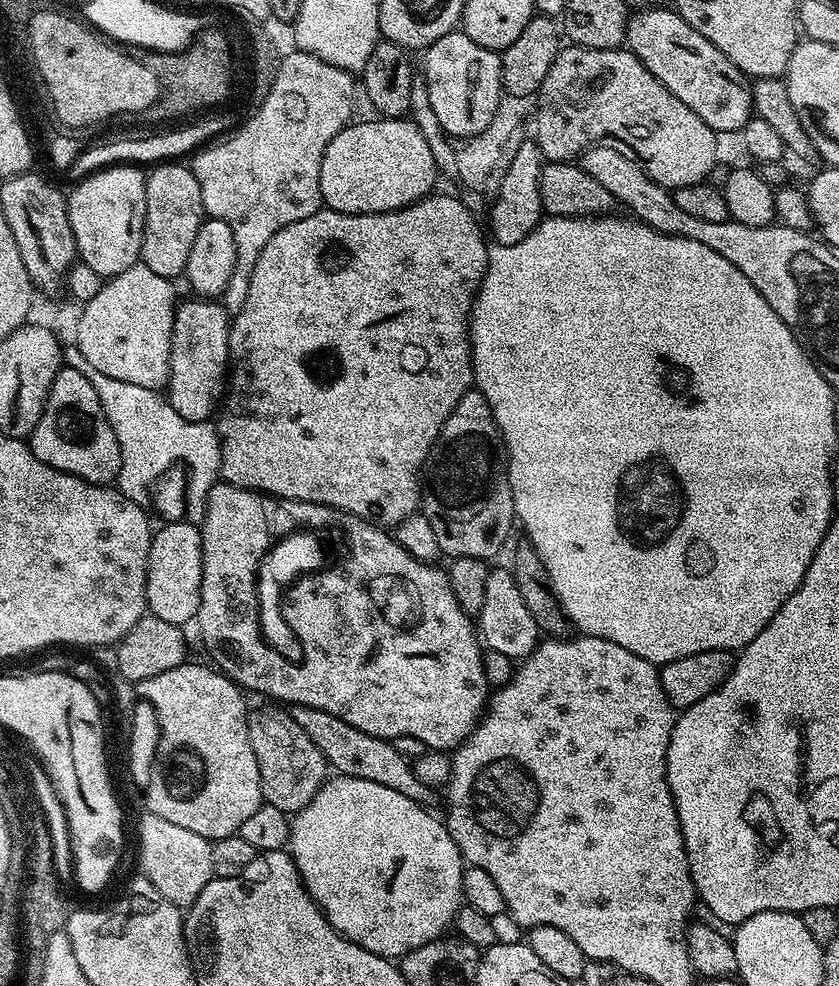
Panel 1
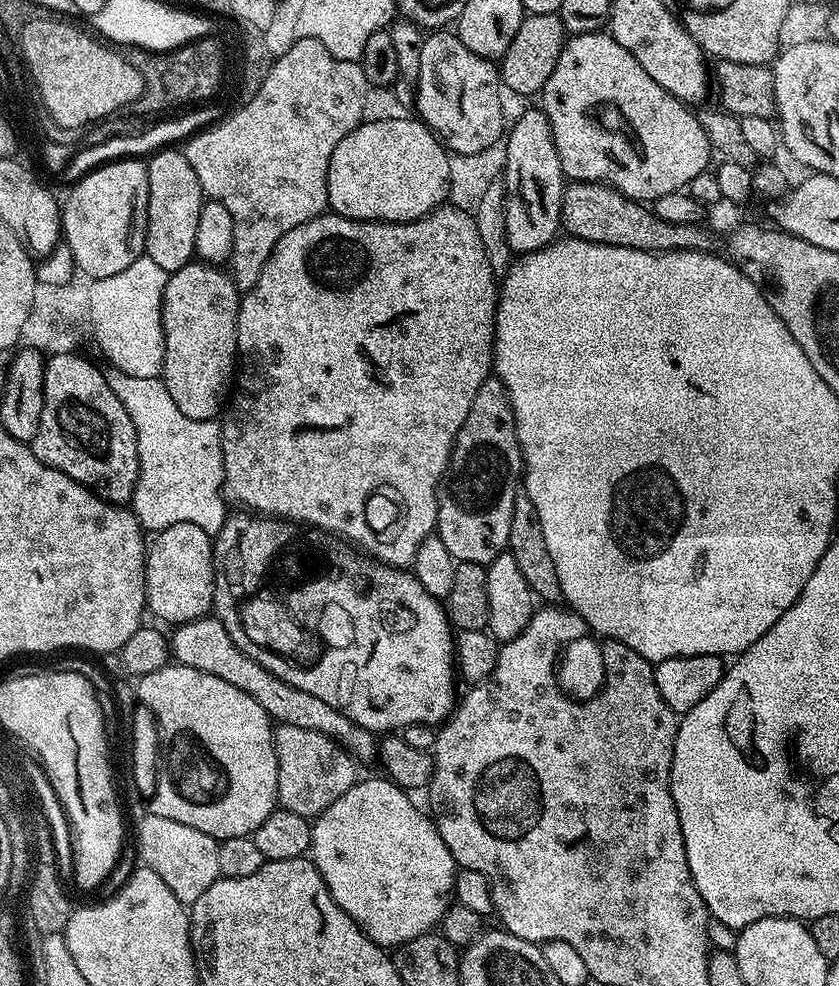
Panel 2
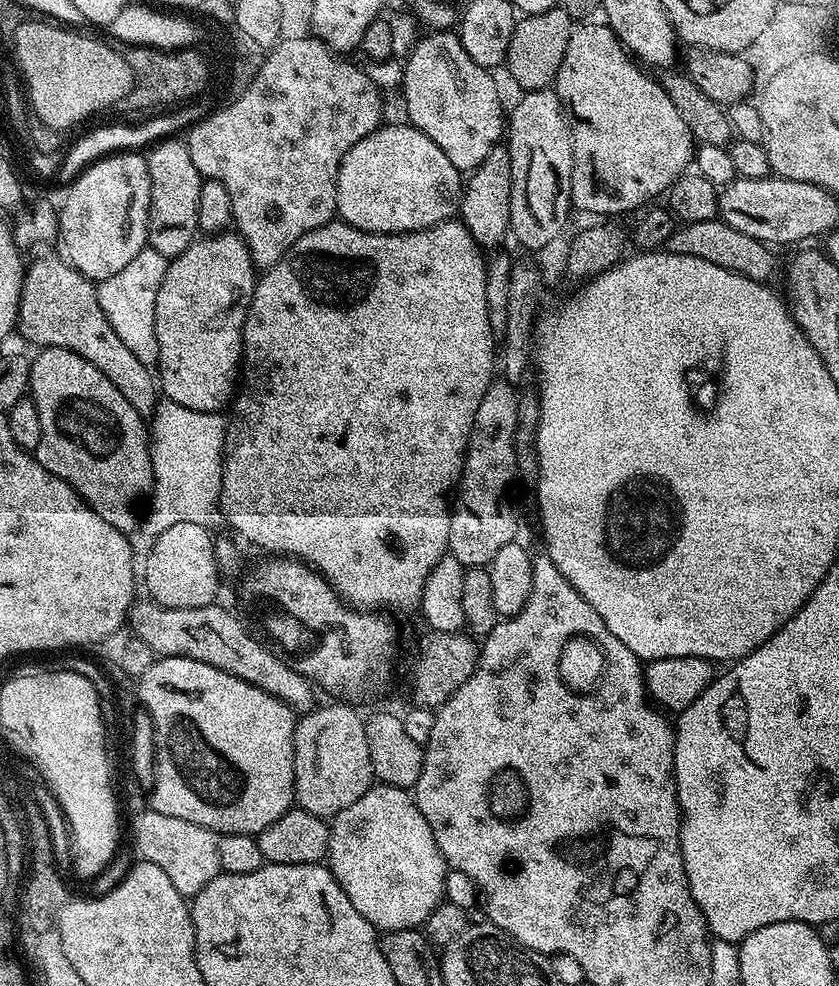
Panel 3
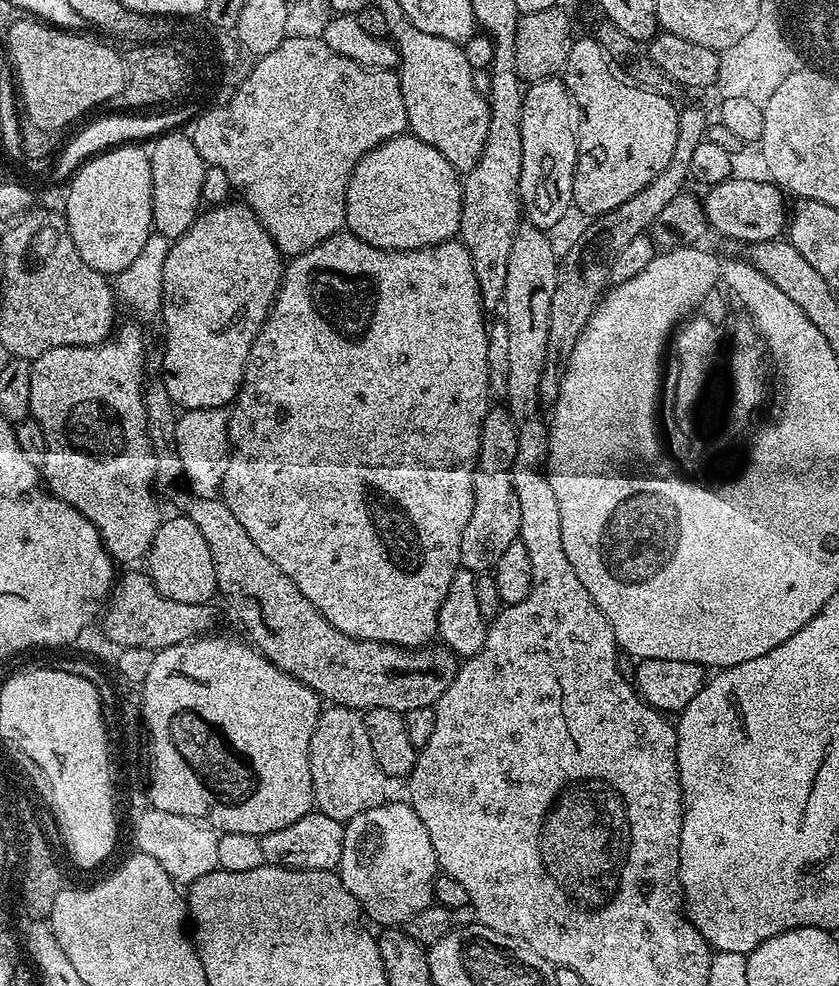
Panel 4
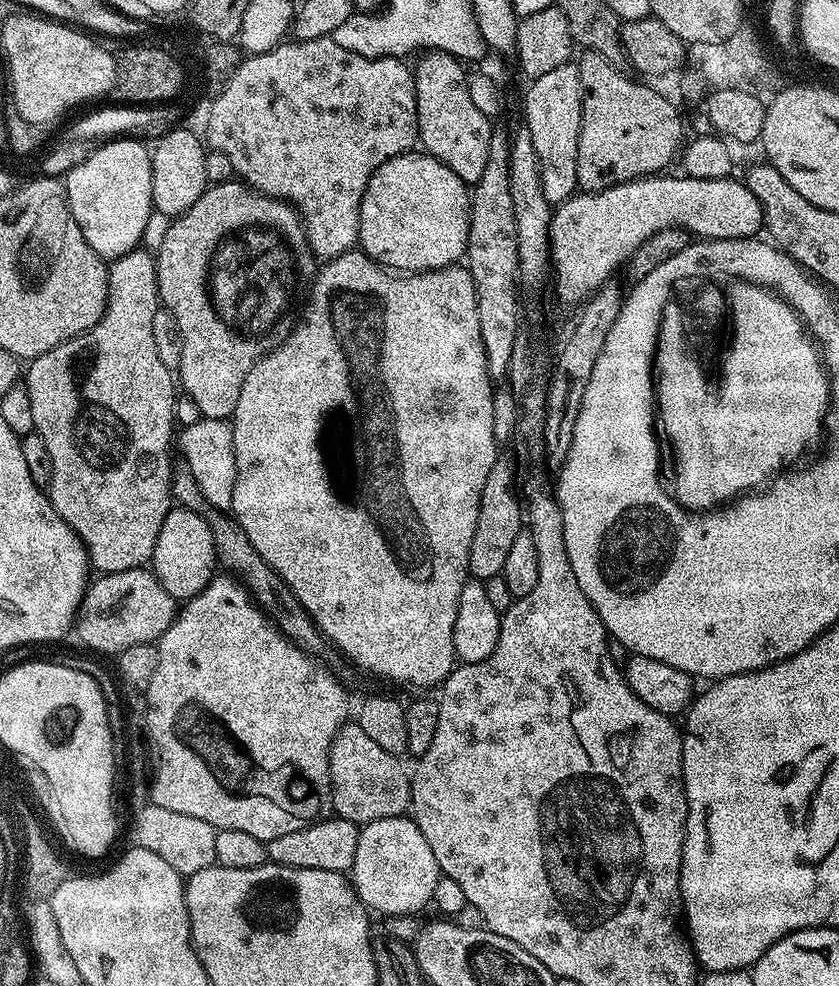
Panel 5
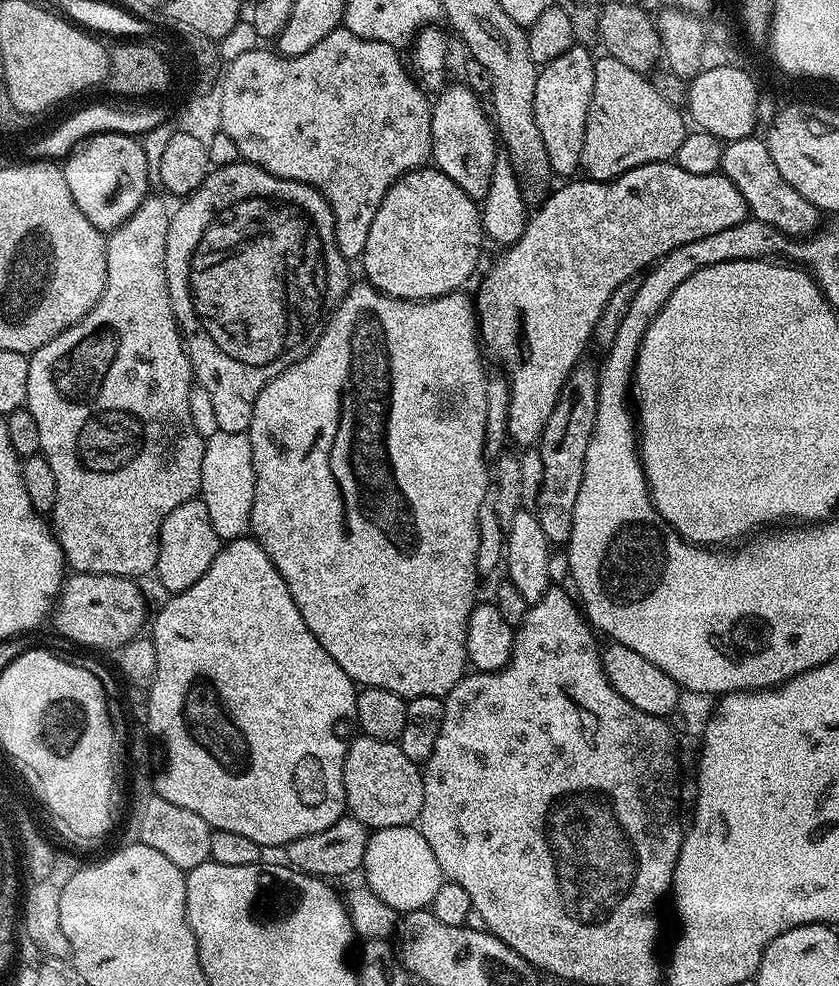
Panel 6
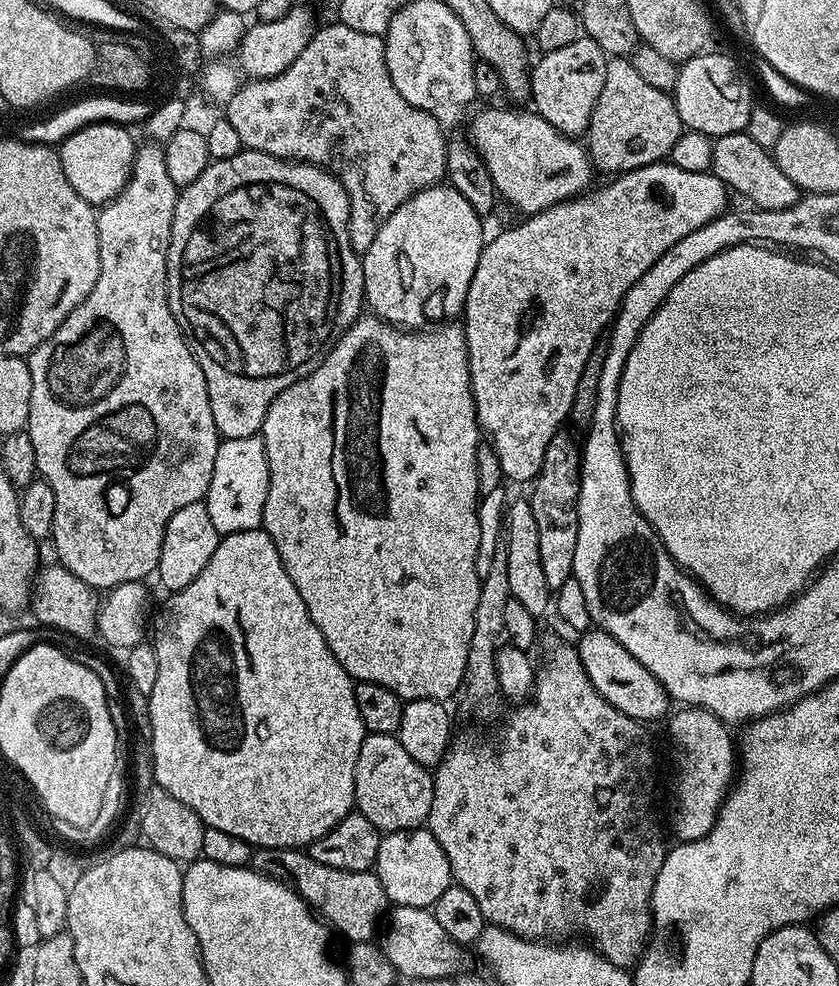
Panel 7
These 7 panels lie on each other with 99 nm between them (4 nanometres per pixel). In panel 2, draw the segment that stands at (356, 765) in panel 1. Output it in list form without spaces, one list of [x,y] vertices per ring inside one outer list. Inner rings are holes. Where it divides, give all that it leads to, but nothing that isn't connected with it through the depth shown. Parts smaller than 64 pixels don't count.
[[[209,614],[194,622],[175,625],[170,632],[170,656],[177,664],[214,674],[214,678],[222,678],[222,682],[238,686],[238,690],[250,694],[250,698],[254,698],[254,702],[258,702],[258,706],[262,706],[262,710],[266,710],[266,714],[271,716],[276,724],[302,726],[302,730],[326,734],[348,751],[357,762],[377,759],[378,740],[370,730],[350,722],[347,711],[337,706],[329,706],[322,702],[322,698],[314,698],[314,694],[306,694],[306,690],[298,690],[298,686],[290,686],[290,682],[282,682],[282,678],[270,674],[270,670],[254,662],[254,658],[250,658],[229,638],[226,626],[222,626],[222,622],[217,620],[215,615]]]

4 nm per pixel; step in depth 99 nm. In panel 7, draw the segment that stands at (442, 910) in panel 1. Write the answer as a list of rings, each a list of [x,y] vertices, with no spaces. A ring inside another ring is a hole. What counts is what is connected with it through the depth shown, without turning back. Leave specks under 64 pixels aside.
[[[424,826],[387,833],[378,846],[374,871],[382,882],[382,890],[386,890],[389,901],[396,906],[431,909],[436,900],[442,898],[442,890],[454,883],[442,846],[438,846],[434,834]]]

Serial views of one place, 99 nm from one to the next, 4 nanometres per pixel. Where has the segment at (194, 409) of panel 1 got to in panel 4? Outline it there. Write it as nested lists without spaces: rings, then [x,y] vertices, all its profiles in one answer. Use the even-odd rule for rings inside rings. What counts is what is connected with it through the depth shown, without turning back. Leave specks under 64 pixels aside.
[[[243,202],[205,207],[190,230],[169,243],[159,314],[164,320],[162,379],[181,409],[227,409],[235,401],[250,346],[272,311],[285,267],[278,246]]]

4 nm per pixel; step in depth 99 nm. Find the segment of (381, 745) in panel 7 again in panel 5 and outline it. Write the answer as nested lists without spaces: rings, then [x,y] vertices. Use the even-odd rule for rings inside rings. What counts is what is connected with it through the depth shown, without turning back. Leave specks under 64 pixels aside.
[[[355,722],[345,723],[334,738],[328,755],[332,807],[335,815],[358,826],[378,818],[405,815],[412,803],[412,782],[409,769],[404,769],[403,759],[377,746]]]

